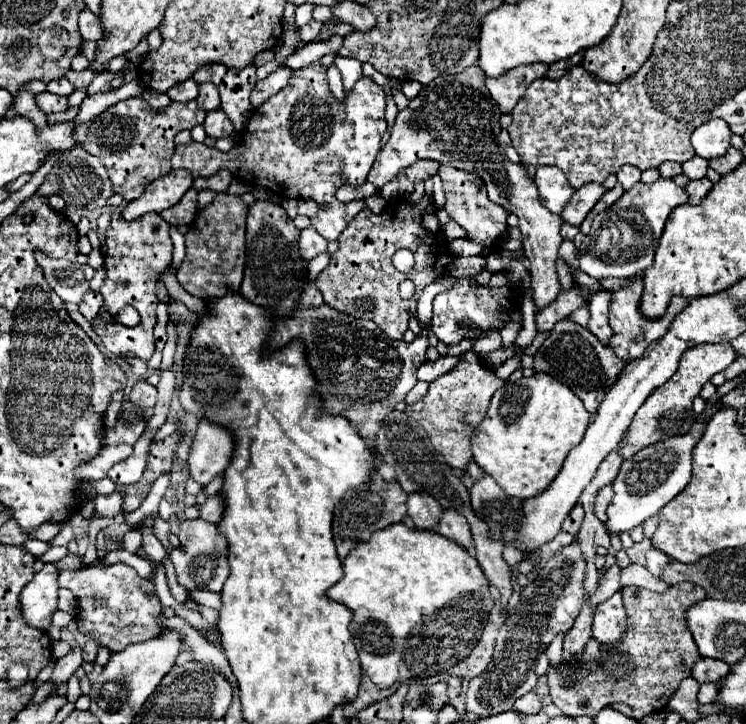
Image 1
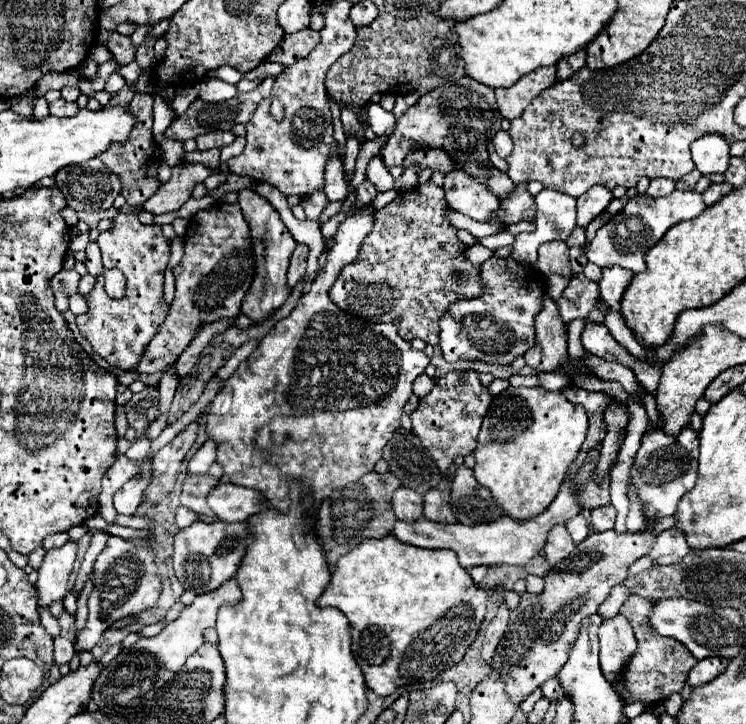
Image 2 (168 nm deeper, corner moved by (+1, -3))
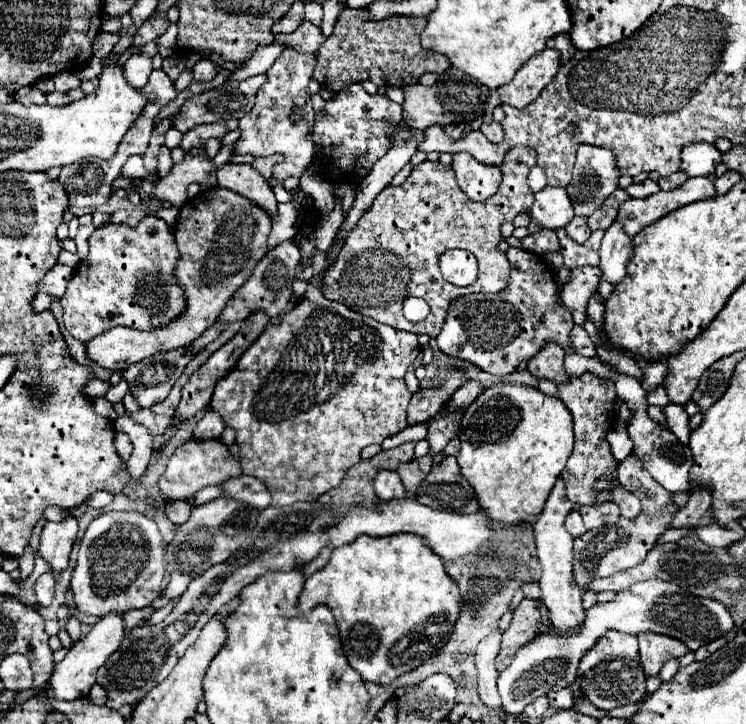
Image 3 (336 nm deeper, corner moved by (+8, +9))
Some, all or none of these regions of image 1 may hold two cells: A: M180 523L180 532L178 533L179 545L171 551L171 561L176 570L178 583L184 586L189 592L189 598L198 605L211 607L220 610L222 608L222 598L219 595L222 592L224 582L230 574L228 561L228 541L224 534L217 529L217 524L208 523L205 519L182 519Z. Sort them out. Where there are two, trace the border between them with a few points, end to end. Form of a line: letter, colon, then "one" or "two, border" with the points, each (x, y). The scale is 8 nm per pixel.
A: two, border (189, 592), (193, 588), (201, 588), (218, 594)

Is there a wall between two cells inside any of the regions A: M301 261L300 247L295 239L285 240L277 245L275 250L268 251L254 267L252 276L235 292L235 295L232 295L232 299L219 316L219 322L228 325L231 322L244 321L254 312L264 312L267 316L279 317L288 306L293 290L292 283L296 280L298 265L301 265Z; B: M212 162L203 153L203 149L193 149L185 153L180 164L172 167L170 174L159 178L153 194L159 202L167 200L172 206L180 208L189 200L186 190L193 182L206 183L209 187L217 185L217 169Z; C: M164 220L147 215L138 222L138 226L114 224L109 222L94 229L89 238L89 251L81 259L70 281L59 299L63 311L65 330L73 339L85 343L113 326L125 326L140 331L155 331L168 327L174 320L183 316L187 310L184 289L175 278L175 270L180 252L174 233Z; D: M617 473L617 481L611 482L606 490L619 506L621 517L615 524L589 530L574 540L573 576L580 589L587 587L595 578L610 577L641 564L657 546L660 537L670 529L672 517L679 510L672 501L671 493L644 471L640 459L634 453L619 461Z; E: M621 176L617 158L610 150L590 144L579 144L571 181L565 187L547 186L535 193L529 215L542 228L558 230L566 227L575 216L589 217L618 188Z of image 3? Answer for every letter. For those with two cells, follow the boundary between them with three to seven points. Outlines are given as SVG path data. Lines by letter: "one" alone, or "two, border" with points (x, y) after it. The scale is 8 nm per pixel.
A: one
B: one
C: one
D: two, border (616, 481), (632, 492), (640, 502), (639, 514), (633, 519), (621, 517)
E: two, border (565, 186), (570, 201), (575, 215)

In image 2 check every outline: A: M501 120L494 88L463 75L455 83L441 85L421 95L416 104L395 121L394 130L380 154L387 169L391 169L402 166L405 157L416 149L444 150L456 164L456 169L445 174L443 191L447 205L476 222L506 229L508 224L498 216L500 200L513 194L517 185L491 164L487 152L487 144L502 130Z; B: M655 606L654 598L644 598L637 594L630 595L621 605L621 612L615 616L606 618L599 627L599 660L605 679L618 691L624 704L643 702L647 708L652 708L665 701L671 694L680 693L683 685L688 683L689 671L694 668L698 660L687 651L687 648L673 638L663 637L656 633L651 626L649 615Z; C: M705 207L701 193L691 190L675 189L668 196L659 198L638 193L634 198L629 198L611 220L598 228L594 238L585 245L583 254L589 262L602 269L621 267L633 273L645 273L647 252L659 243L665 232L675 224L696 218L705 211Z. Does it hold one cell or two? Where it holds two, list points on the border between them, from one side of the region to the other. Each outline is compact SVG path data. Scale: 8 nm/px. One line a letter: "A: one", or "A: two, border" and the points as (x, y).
A: two, border (455, 169), (465, 172), (479, 183), (482, 183), (499, 201)
B: two, border (621, 612), (630, 623), (637, 644), (617, 676), (617, 682), (627, 693), (622, 697)
C: one

